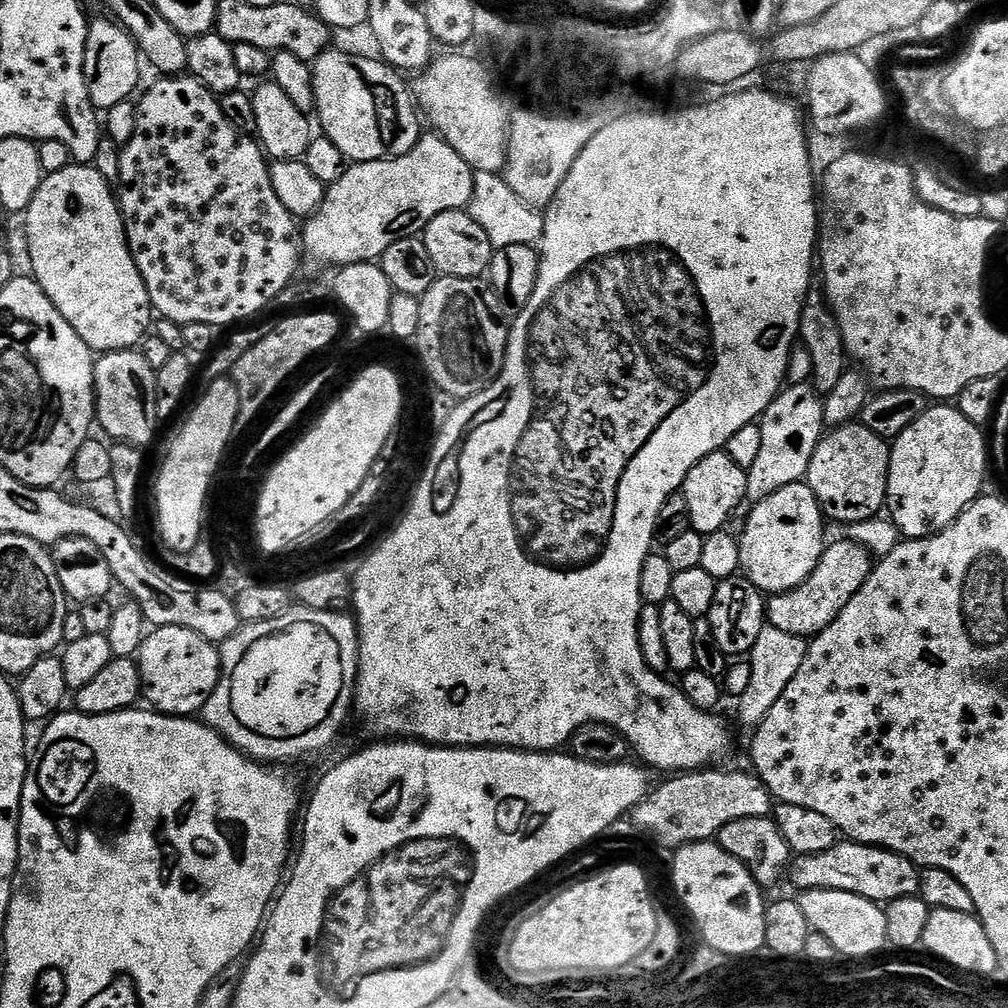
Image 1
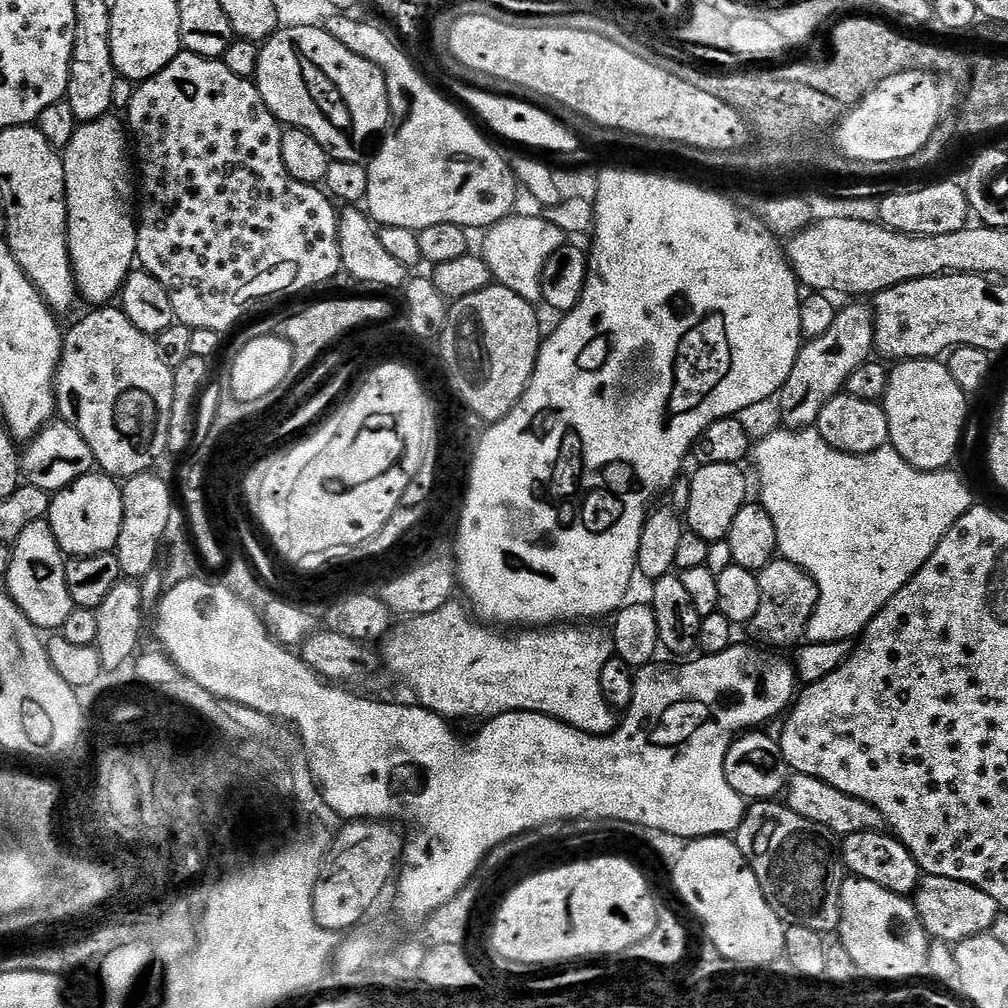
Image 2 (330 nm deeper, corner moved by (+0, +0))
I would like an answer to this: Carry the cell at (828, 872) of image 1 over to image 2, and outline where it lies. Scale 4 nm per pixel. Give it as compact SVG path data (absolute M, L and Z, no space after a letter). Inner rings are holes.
M924 876L914 893L916 913L933 941L955 946L971 936L991 933L994 922L1002 910L986 890L978 890L966 882L954 878Z

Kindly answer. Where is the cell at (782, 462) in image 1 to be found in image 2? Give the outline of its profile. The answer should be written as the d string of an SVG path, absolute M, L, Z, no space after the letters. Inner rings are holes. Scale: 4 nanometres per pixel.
M864 302L845 304L848 305L845 308L843 305L837 311L834 326L830 326L830 330L826 330L826 334L822 334L822 338L814 338L801 347L798 358L794 362L794 370L790 370L790 378L786 378L786 382L779 390L780 416L784 419L783 423L793 430L813 427L822 406L826 406L826 402L831 396L841 395L845 391L850 374L854 374L854 370L858 370L858 366L865 364L873 355L876 346L876 317L873 309L869 305L867 308L864 305L867 303Z

